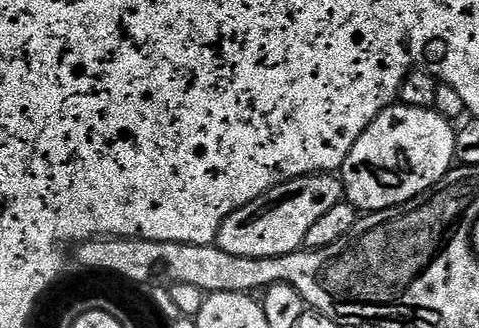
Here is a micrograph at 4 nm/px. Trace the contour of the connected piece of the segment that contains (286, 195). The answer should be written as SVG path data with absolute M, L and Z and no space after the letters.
M316 172L283 180L247 206L236 208L223 222L216 247L239 258L279 258L300 252L305 248L307 230L311 230L311 225L342 200L343 189L336 175Z

